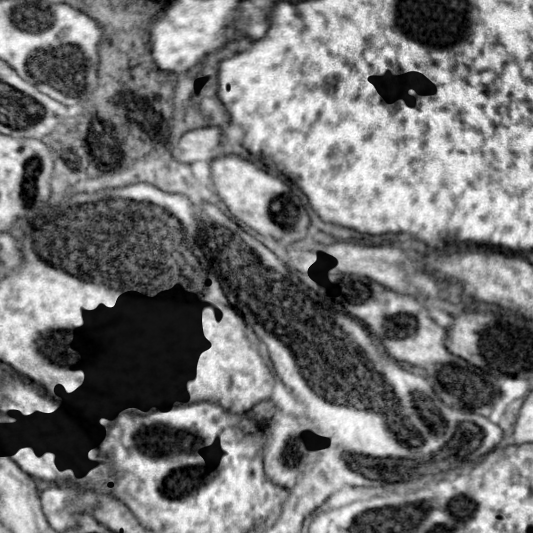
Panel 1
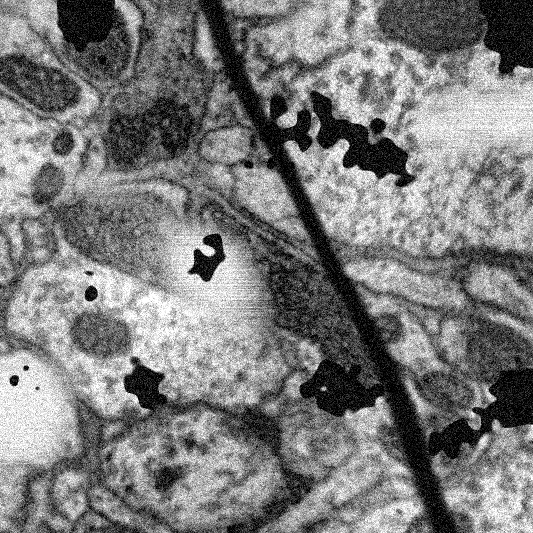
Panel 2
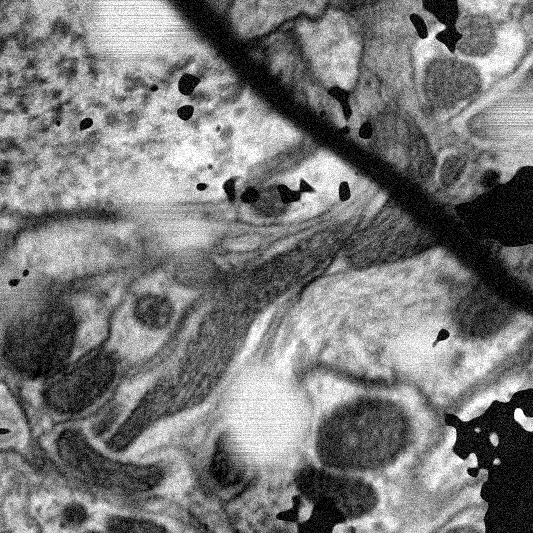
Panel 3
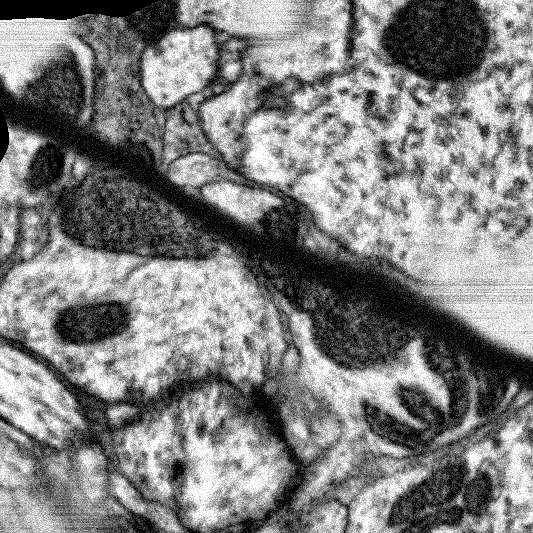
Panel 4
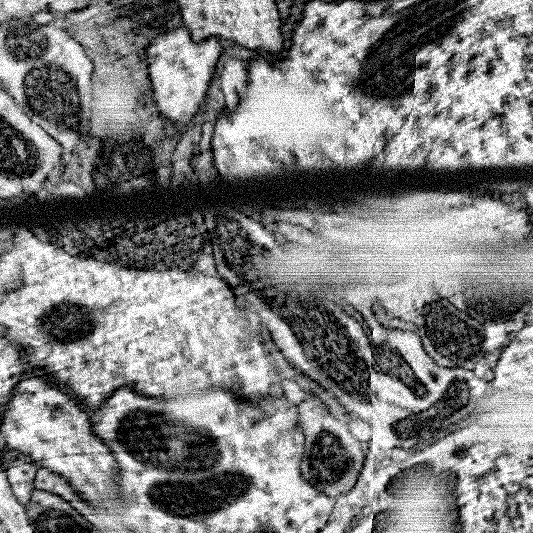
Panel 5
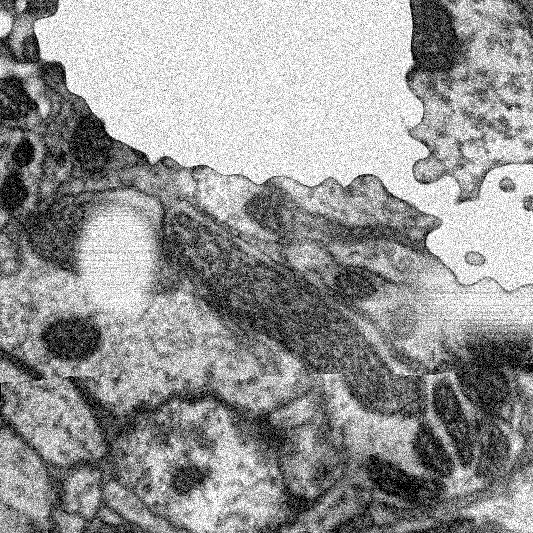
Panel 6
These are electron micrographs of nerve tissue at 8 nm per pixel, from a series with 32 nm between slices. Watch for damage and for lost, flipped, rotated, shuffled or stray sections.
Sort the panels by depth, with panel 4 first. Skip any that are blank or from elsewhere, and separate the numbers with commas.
4, 2, 6, 1, 3, 5

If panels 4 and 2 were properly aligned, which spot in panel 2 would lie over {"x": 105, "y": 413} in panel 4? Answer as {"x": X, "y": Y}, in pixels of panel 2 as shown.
{"x": 98, "y": 429}

